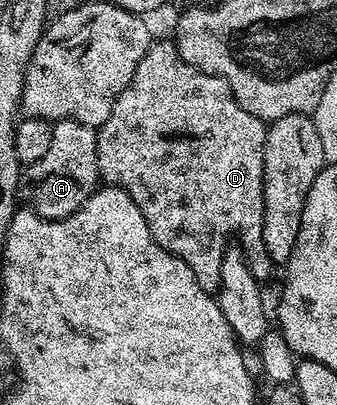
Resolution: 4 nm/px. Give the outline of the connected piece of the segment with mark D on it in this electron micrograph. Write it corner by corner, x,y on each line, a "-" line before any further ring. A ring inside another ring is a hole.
171,39
154,42
148,50
142,62
134,70
134,78
130,78
130,86
118,94
114,102
114,110
110,110
110,118
106,123
100,125
96,141
98,142
98,170
100,179
105,185
121,188
142,210
142,218
146,218
146,226
150,226
150,234
162,250
182,258
190,270
194,270
194,278
198,278
198,286
210,294
215,293
220,287
220,267
224,257
224,249
229,247
228,236
237,232
240,235
239,247
244,253
254,278
261,282
267,282
272,276
274,265
270,254
266,250
266,242
262,238
264,215
266,214
266,202
264,201
264,151
266,150
266,138
268,137
269,125
259,120
254,114
242,110
242,106
234,98
230,86
221,76
207,76
205,72
199,72
194,66
190,66
180,56
180,51

